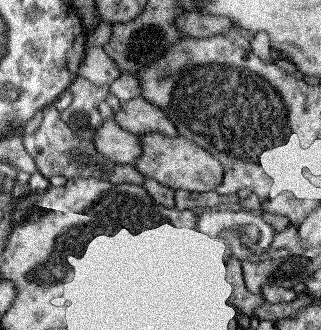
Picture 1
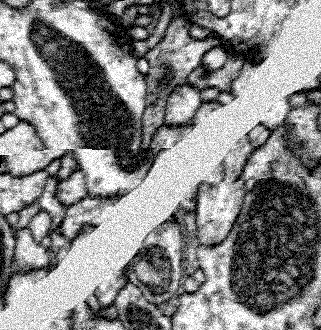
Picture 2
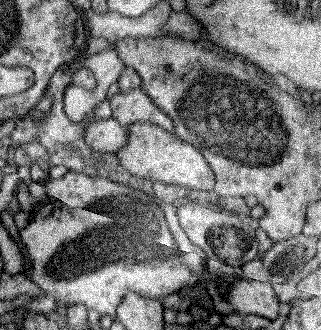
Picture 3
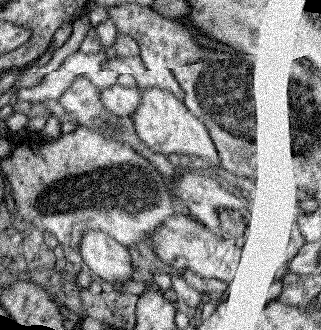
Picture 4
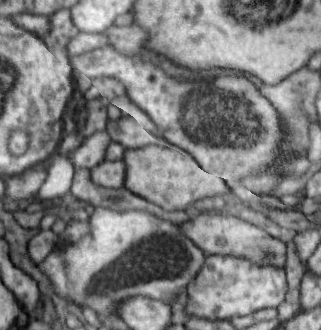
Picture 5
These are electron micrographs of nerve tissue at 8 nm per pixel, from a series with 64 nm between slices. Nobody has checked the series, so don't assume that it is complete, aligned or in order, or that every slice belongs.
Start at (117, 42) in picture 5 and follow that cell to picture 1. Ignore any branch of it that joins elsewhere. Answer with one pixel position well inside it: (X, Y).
(194, 23)

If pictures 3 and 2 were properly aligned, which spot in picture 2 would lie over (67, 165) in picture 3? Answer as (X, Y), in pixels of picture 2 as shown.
(150, 71)

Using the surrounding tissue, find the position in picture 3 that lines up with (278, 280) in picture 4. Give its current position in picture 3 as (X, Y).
(280, 303)

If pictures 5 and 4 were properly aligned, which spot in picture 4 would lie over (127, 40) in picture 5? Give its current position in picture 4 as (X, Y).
(154, 1)

